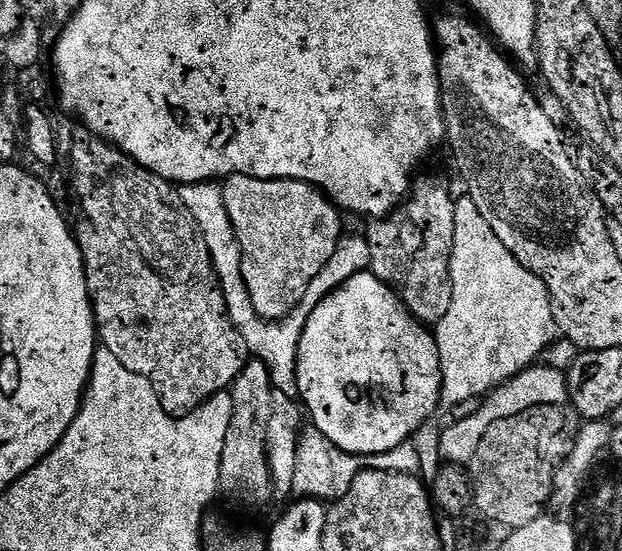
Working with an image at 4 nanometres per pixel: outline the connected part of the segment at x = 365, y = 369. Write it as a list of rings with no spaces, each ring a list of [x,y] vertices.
[[[372,273],[356,274],[344,280],[330,294],[324,296],[316,308],[312,308],[312,316],[308,316],[308,324],[304,324],[304,332],[300,336],[300,352],[298,353],[298,386],[300,402],[305,413],[312,417],[312,425],[319,429],[336,446],[350,454],[383,454],[396,448],[408,440],[418,429],[431,421],[434,408],[438,408],[442,399],[442,369],[440,368],[440,352],[434,339],[431,327],[421,322],[418,317],[400,301],[398,294],[388,284],[384,284]]]

